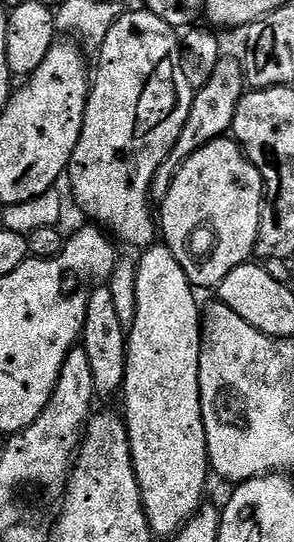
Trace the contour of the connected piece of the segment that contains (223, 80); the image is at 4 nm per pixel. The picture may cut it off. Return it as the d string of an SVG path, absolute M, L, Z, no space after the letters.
M228 56L221 57L218 68L214 68L214 76L210 76L210 80L206 80L206 84L201 90L195 91L192 95L190 116L186 116L186 124L182 128L174 148L168 154L165 162L158 168L156 178L152 182L153 195L163 196L167 194L182 162L190 156L194 156L194 152L198 152L198 148L210 144L216 138L225 137L231 131L234 112L244 98L245 93L246 83L244 81L243 65L237 59L235 62L234 59L228 58Z

